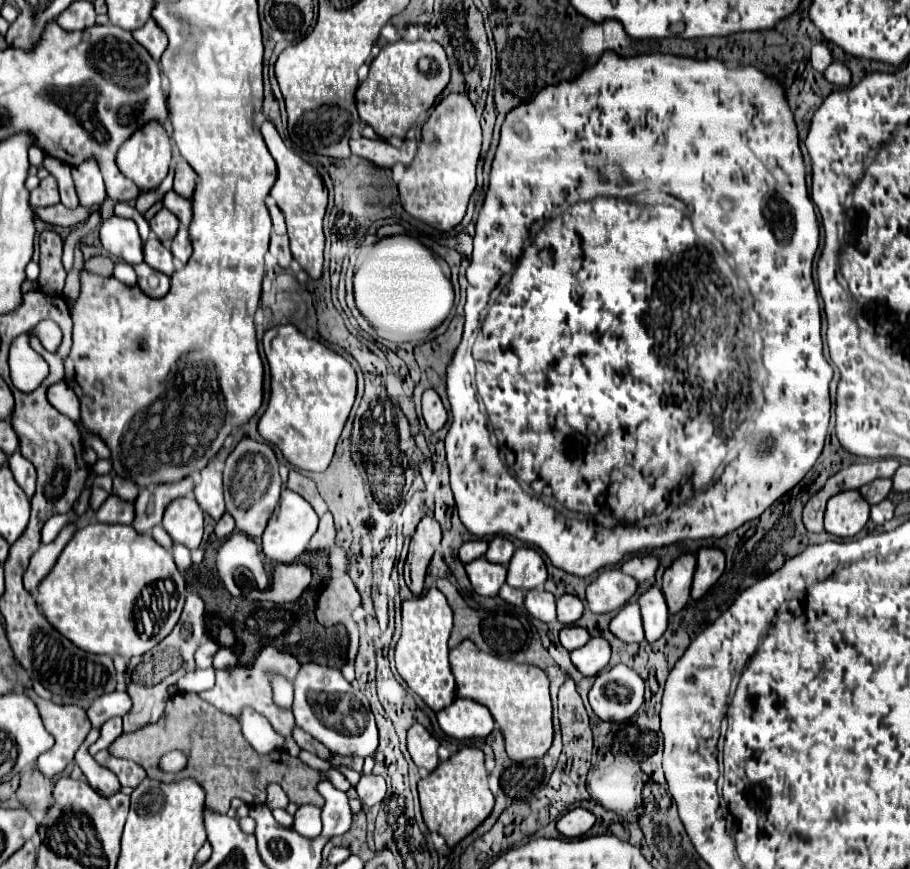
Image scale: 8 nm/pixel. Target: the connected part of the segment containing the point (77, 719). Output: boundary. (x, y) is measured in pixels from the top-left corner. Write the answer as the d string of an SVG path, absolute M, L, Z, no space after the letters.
M35 698L35 700L47 732L53 734L55 738L55 746L45 754L41 754L35 766L45 776L53 778L63 774L63 770L73 762L75 752L79 750L79 746L83 744L85 736L91 730L91 724L87 720L85 710L79 706L71 706L71 704L59 706L43 698Z

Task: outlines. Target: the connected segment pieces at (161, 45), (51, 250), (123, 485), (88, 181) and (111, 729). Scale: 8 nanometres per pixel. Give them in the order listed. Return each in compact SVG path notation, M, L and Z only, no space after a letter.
M149 20L143 28L133 32L133 38L153 56L153 60L159 62L159 58L163 56L165 48L167 48L167 36L163 34L163 30L159 30L159 26Z
M47 230L41 234L39 246L41 246L41 260L39 260L41 274L37 278L37 286L47 294L61 294L67 276L61 262L63 238L57 232Z
M119 476L113 478L113 492L115 496L121 496L121 500L129 500L129 502L135 502L137 498L137 486L129 480L123 480Z
M93 160L72 167L71 170L77 196L83 206L91 206L105 200L105 185L101 172Z
M113 718L113 720L109 720L109 722L101 728L101 736L99 736L99 740L89 748L91 756L95 756L99 750L107 748L119 734L121 734L121 718Z

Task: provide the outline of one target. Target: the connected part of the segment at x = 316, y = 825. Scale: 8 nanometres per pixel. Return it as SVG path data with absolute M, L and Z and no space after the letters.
M305 804L305 806L299 806L297 814L295 814L295 824L293 828L303 834L303 836L309 836L309 838L315 838L321 834L321 828L323 828L323 822L321 822L321 808L317 806L311 806L311 804Z

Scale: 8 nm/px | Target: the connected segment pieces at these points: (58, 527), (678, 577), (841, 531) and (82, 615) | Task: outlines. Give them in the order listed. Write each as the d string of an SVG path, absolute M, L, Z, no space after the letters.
M71 510L71 512L67 512L67 514L57 514L57 516L53 516L47 524L44 524L41 531L41 541L43 544L49 544L49 542L53 542L57 536L59 536L59 532L67 526L67 524L73 524L77 520L77 514L75 514L75 510Z
M681 554L663 574L663 594L669 606L669 612L679 612L691 594L691 582L695 574L695 554Z
M845 490L827 502L825 532L839 538L851 538L865 528L869 520L869 502L859 490Z
M89 524L73 534L53 570L37 590L41 614L83 652L107 656L141 657L168 634L141 640L135 628L134 603L149 584L173 578L177 566L171 552L161 548L151 534L137 534L133 526Z

